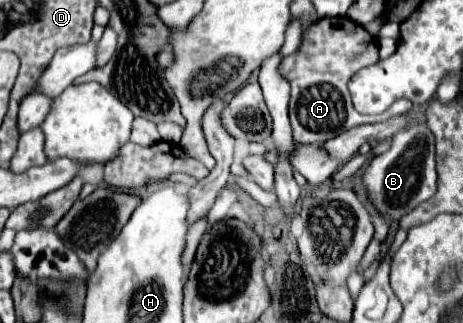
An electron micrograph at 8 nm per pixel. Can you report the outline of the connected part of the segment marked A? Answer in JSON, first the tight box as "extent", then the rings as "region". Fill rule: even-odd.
{"extent":[279,18,413,144],"region":[[[323,18],[321,22],[315,22],[309,28],[309,34],[303,36],[301,50],[287,56],[279,66],[279,74],[291,84],[289,120],[293,138],[297,142],[321,144],[339,136],[339,130],[347,132],[361,124],[383,122],[391,116],[409,112],[413,108],[409,100],[397,100],[387,108],[387,112],[381,112],[377,116],[359,114],[353,108],[351,96],[347,96],[347,82],[357,70],[361,70],[363,66],[371,66],[377,60],[377,38],[373,38],[363,26],[357,26],[349,18]]]}

